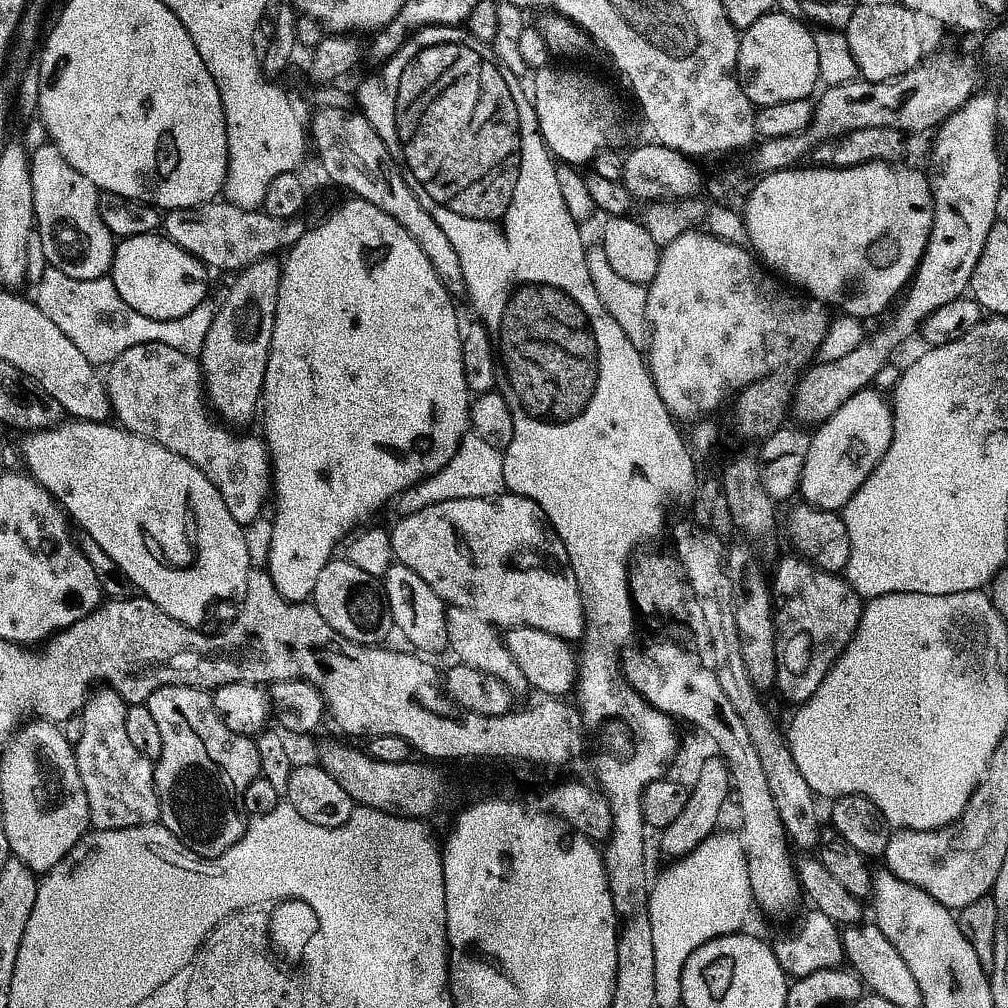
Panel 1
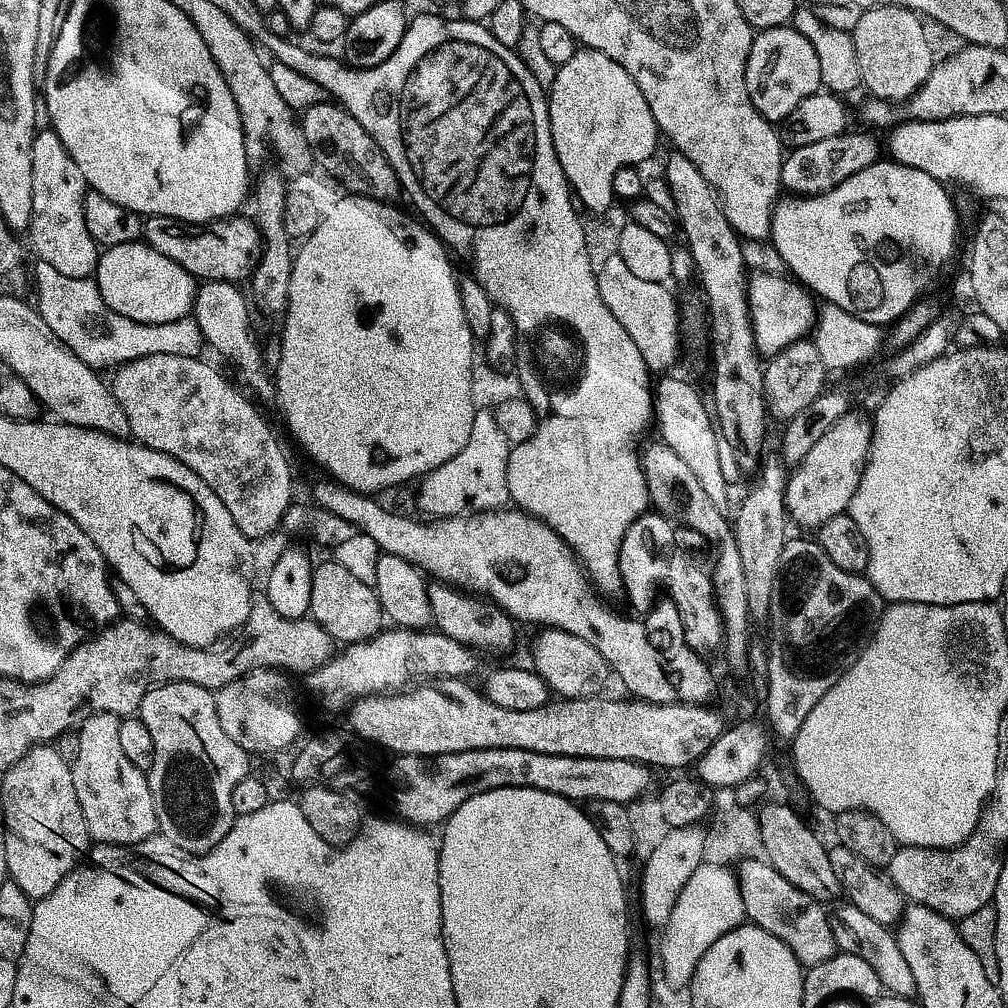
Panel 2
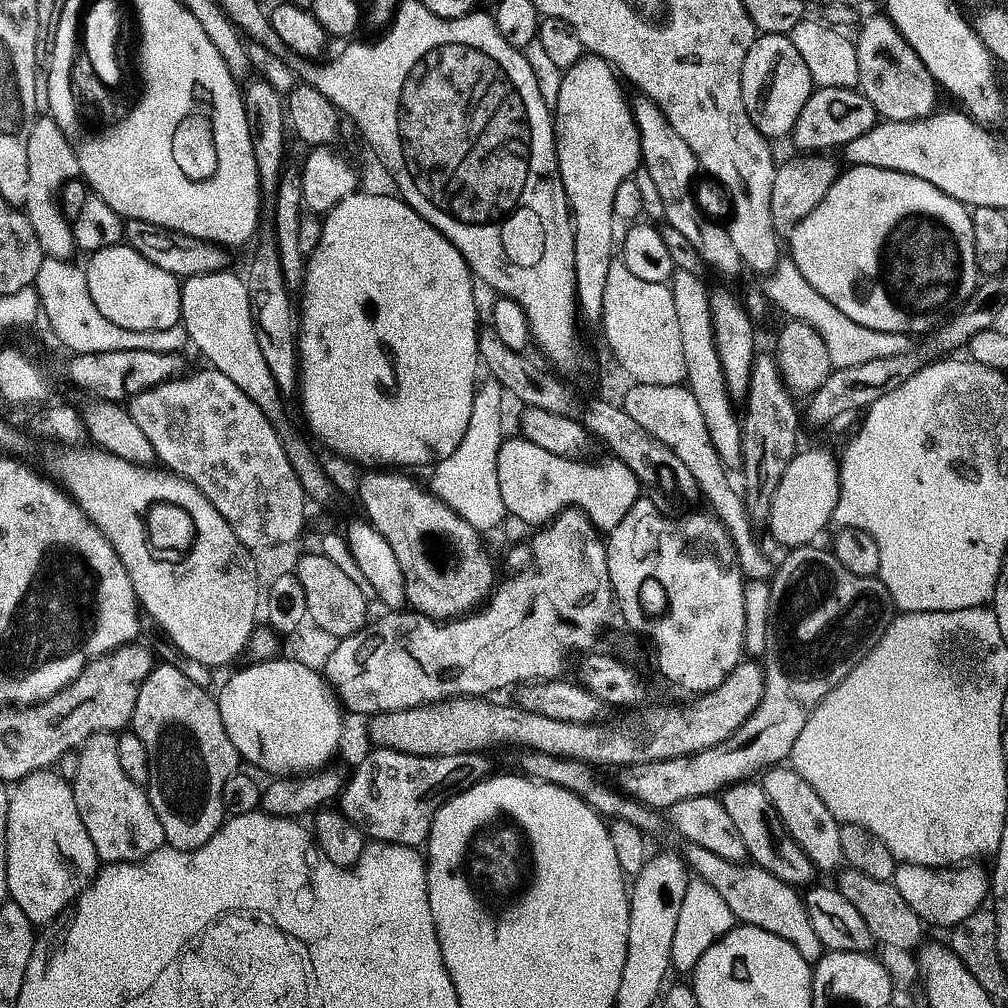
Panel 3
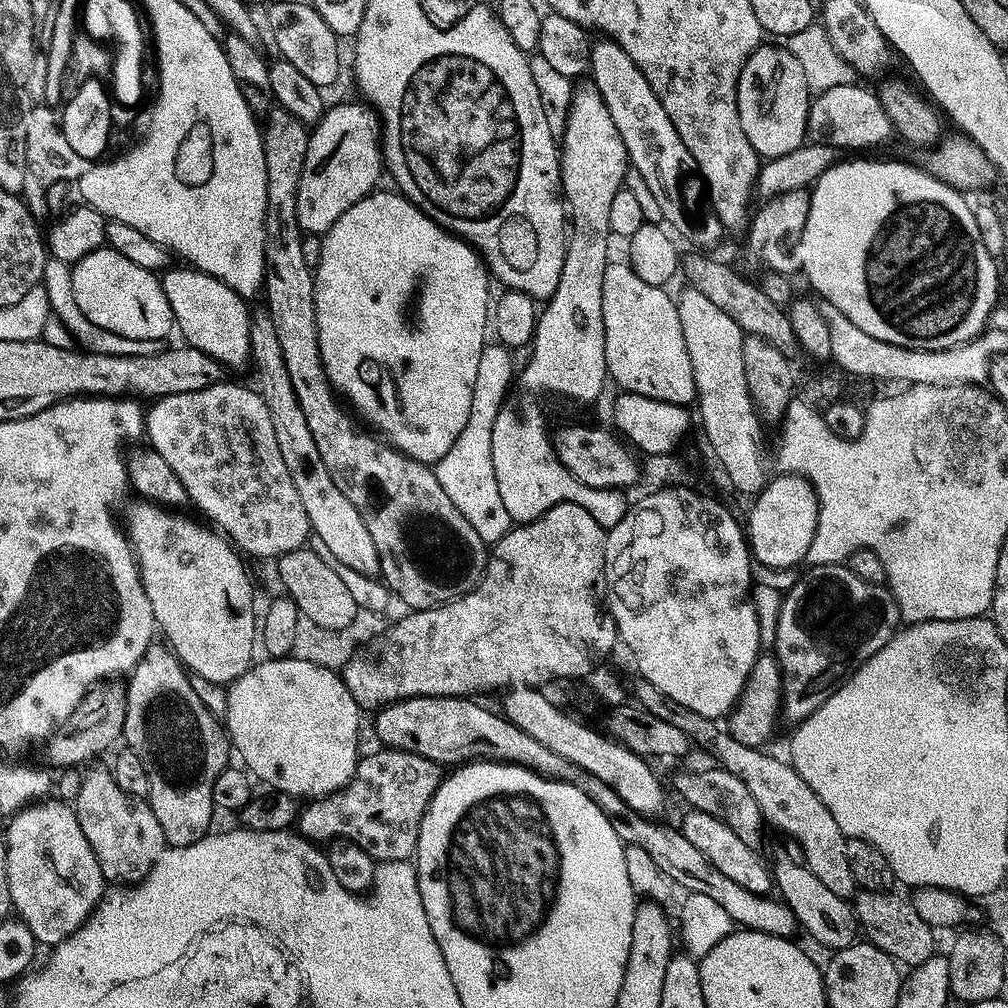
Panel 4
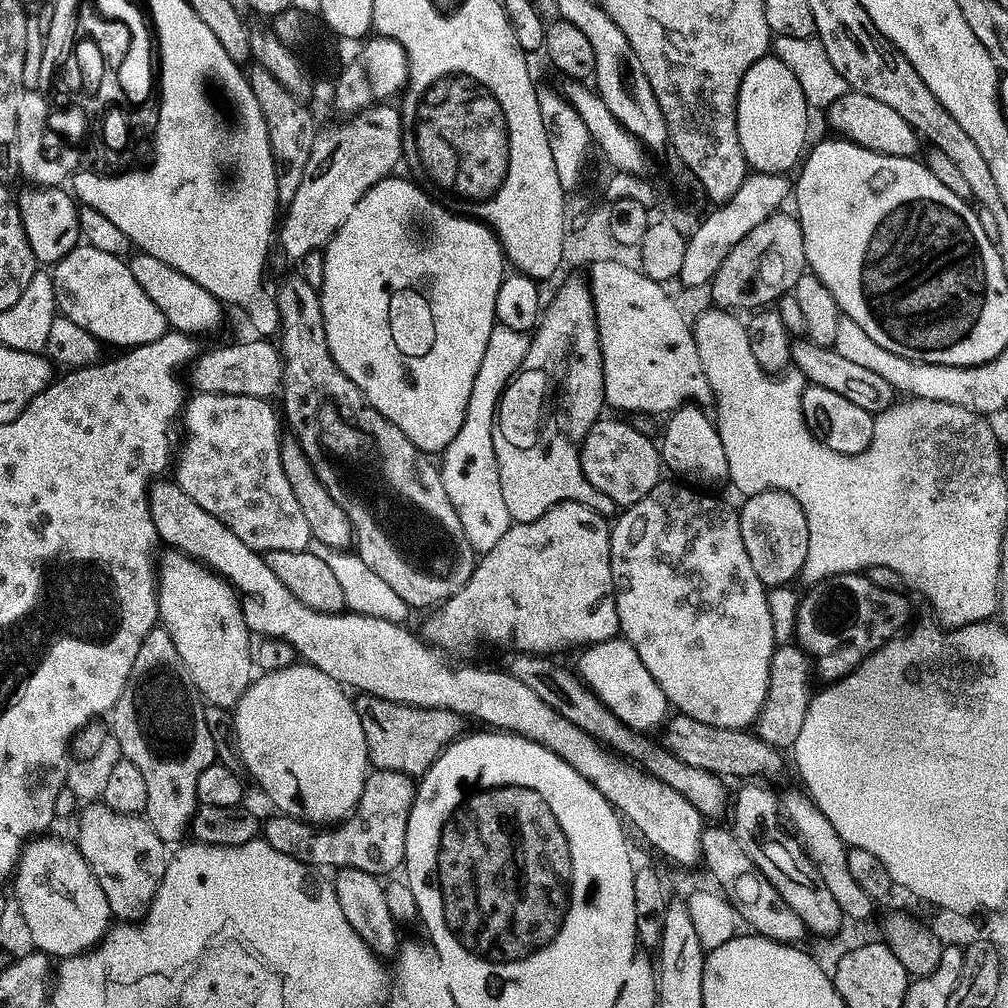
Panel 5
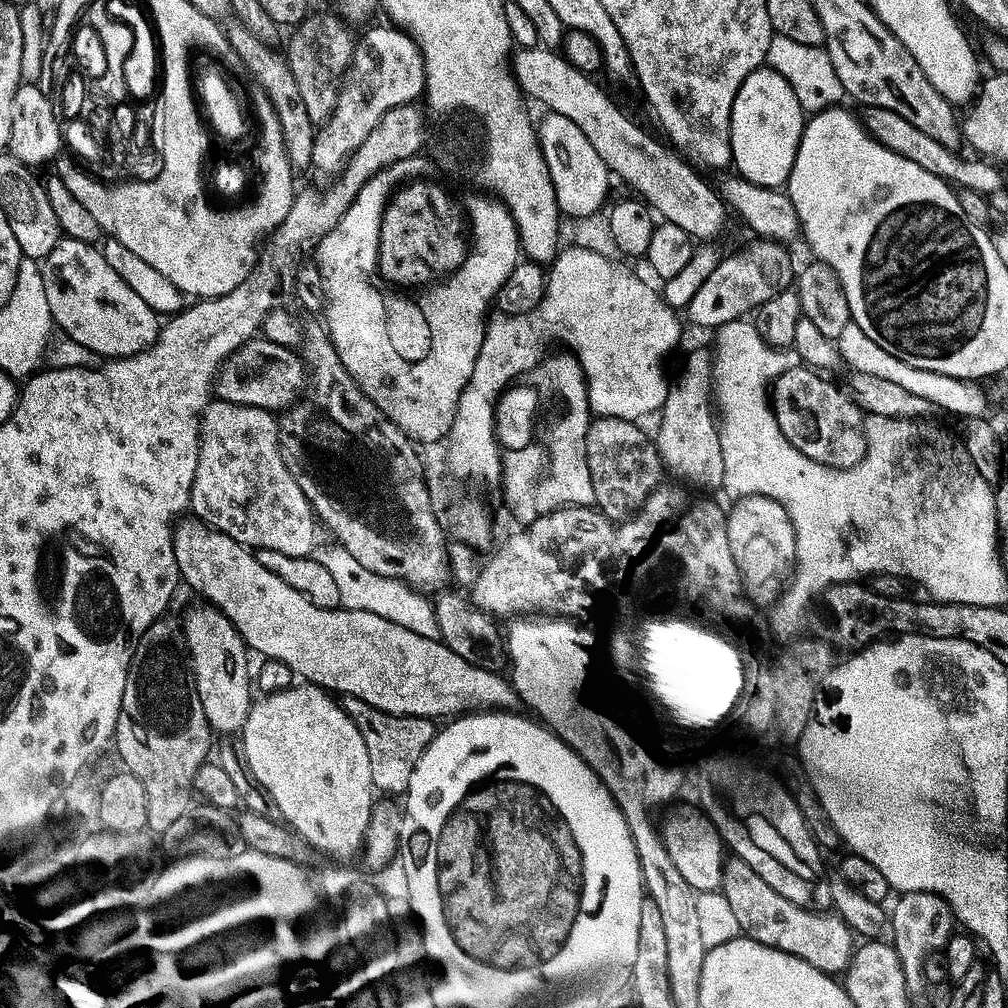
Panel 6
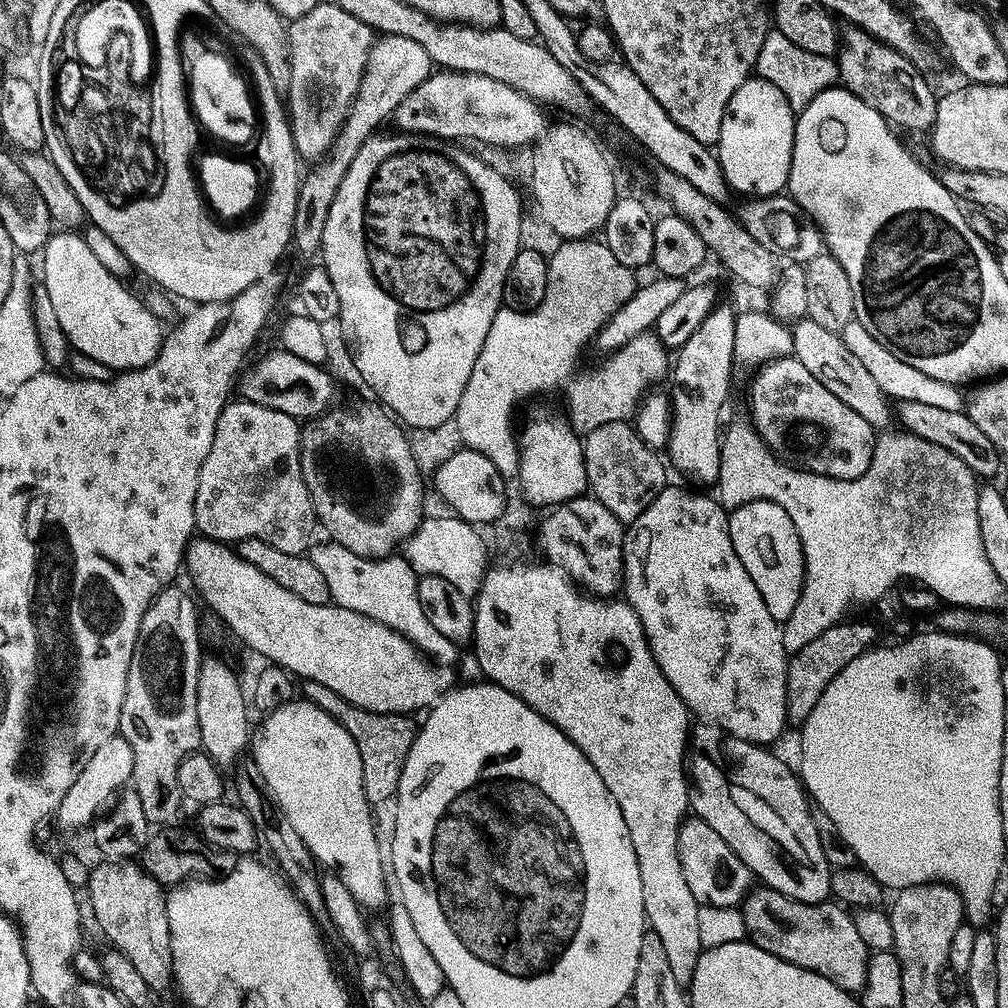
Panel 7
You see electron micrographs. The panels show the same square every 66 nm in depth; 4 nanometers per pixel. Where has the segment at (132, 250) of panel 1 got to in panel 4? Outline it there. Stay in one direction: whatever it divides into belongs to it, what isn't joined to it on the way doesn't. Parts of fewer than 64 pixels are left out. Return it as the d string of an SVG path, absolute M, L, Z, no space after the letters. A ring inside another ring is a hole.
M102 247L83 257L72 269L74 297L78 309L96 327L115 336L138 342L159 342L177 327L170 299L155 272L134 266L110 247Z

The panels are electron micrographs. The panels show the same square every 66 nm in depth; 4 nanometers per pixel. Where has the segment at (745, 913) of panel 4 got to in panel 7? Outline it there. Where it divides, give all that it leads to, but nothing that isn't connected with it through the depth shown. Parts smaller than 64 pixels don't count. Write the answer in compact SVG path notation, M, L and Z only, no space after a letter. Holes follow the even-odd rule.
M305 683L303 687L306 700L334 717L354 738L354 742L358 742L358 750L362 754L368 803L379 806L387 800L388 803L395 801L396 793L400 790L400 779L406 766L406 758L416 741L417 725L412 725L408 716L383 716L362 710L346 702L338 694L334 694L334 690L326 690L326 686Z

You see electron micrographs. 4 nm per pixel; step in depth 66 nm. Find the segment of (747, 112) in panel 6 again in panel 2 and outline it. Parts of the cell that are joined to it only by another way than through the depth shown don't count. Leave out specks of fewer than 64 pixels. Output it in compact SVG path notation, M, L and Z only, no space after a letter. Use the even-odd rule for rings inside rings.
M791 26L759 33L752 41L746 66L746 86L754 106L765 118L773 122L791 121L798 106L822 88L822 68L818 66L814 46Z

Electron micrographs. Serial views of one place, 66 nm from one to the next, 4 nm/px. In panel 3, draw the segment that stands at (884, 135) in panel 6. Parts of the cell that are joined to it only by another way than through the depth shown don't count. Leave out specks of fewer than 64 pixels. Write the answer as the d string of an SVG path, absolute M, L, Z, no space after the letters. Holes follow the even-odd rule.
M816 88L794 126L790 143L800 154L828 154L831 148L843 150L850 142L870 134L877 123L874 106L863 92L855 88Z

